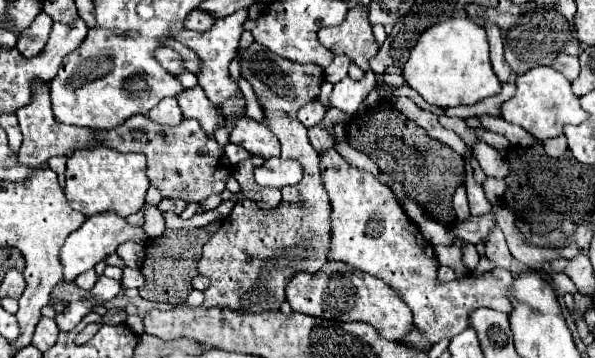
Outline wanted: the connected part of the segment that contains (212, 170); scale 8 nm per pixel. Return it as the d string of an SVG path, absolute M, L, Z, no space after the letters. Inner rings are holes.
M134 115L112 131L98 131L94 135L98 145L116 149L120 153L144 153L148 159L150 183L160 189L166 199L184 199L186 203L202 201L210 195L220 193L220 169L233 171L224 152L218 149L216 139L206 135L196 119L184 119L180 125L158 125L146 115Z

